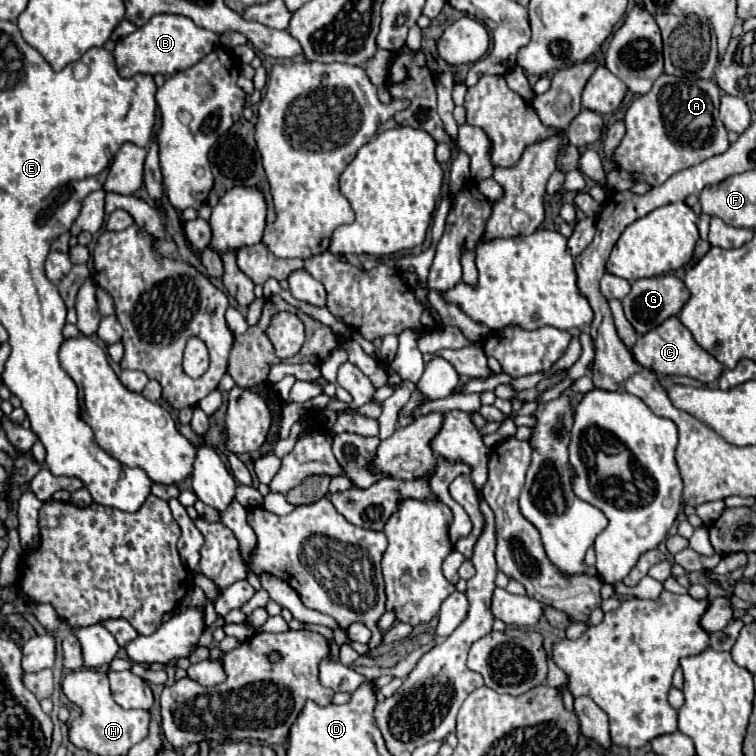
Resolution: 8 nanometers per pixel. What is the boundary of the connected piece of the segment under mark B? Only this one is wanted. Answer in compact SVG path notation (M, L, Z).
M158 14L148 24L122 38L114 48L116 70L122 78L134 74L174 74L194 66L198 60L208 56L220 44L218 36L210 30L198 28L190 18L176 14Z

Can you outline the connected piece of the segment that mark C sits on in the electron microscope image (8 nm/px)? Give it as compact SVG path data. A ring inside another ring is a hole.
M676 316L668 318L660 326L652 328L648 334L642 334L632 348L632 354L640 366L644 366L656 374L690 376L690 378L696 378L704 384L714 382L722 372L722 364L694 342L692 334L682 326L682 322Z

